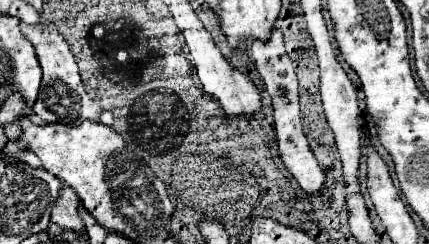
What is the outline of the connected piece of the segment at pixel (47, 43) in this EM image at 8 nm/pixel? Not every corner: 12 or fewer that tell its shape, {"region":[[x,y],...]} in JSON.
{"region":[[20,22],[42,72],[32,110],[50,122],[98,120],[54,22]]}

